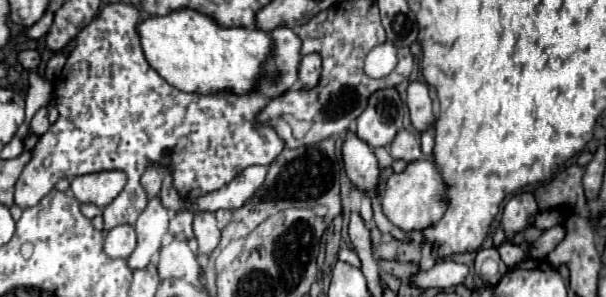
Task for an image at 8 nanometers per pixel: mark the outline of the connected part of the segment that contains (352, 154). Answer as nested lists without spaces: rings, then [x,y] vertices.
[[[349,133],[345,139],[343,161],[345,161],[345,171],[349,181],[359,191],[365,191],[367,197],[375,197],[381,169],[371,147],[363,143],[355,133]]]

